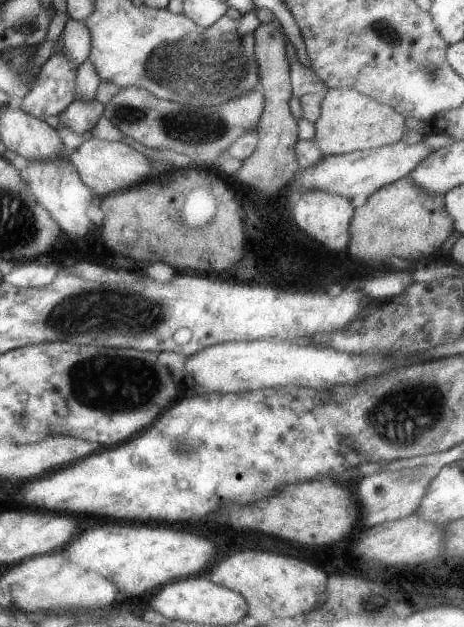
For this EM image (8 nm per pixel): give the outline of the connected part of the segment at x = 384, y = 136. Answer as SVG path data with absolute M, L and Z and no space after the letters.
M350 87L328 88L322 95L319 117L312 139L323 155L342 155L356 150L369 150L401 141L405 118L391 107L382 105Z

